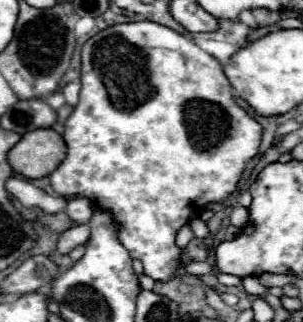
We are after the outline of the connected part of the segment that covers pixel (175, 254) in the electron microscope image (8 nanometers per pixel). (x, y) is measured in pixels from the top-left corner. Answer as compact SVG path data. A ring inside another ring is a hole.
M153 21L113 25L113 27L107 27L107 29L99 31L97 35L87 39L85 45L83 45L79 103L73 109L73 113L69 115L69 119L65 121L65 133L63 133L63 141L67 145L67 157L49 175L49 179L51 179L51 187L57 195L61 195L61 197L83 197L83 199L91 201L91 205L95 209L109 211L113 221L119 225L117 239L129 251L131 259L139 259L143 263L143 269L145 269L147 277L165 283L177 273L181 253L183 253L183 249L177 247L177 243L175 243L177 231L183 225L187 225L189 219L199 217L209 203L223 203L233 191L237 191L237 183L241 181L247 163L259 153L261 135L263 135L263 127L245 109L241 109L235 103L233 93L231 93L231 85L229 85L229 81L223 73L221 63L215 57L211 57L209 53L199 49L193 41L185 39L181 33L177 33L177 31L173 31L165 25L153 23Z

